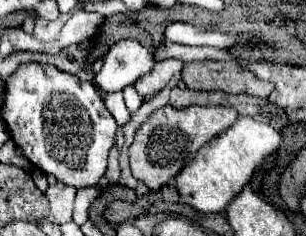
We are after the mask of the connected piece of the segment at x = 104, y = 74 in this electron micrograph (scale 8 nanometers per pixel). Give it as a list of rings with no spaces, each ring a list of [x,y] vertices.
[[[118,41],[104,55],[104,67],[96,73],[96,85],[102,91],[122,91],[154,65],[154,55],[138,41]]]

